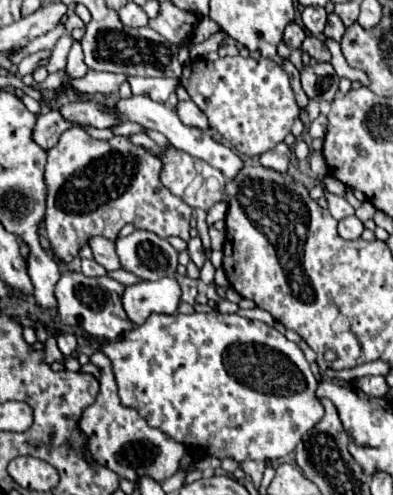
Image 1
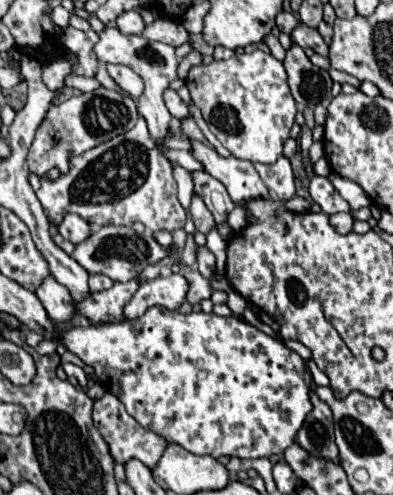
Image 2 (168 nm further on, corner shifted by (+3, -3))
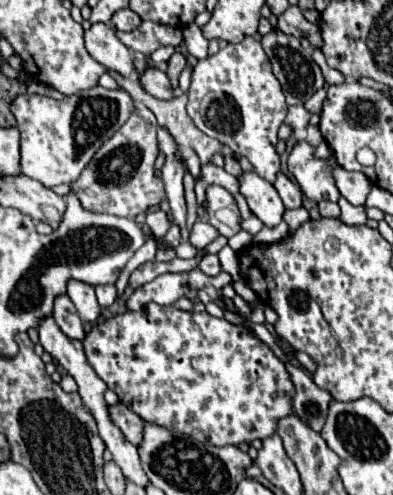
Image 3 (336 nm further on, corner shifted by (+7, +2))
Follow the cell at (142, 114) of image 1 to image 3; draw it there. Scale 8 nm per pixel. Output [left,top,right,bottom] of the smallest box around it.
[237,172,283,226]

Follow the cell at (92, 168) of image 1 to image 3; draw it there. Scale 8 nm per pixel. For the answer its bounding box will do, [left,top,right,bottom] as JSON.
[71,104,167,218]

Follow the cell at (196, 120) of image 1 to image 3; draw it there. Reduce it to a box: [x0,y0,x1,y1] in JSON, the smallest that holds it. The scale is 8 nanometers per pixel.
[141,68,175,100]

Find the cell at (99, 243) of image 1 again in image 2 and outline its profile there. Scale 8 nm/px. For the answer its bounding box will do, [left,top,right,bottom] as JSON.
[57,213,91,243]

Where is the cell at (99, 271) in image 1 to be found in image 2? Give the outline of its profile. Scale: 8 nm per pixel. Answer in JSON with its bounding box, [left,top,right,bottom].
[89,275,113,291]

